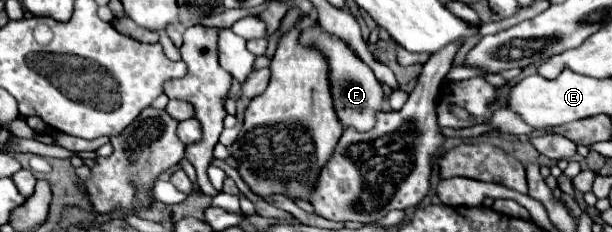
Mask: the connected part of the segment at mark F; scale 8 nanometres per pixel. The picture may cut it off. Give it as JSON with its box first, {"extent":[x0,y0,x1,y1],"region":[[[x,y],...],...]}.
{"extent":[300,17,384,131],"region":[[[302,17],[300,27],[302,27],[302,41],[310,43],[314,47],[320,47],[320,51],[324,51],[324,55],[328,57],[330,85],[332,85],[332,97],[334,97],[334,107],[336,107],[338,119],[344,123],[344,127],[356,127],[358,131],[370,131],[376,123],[374,113],[380,111],[380,105],[384,101],[382,87],[380,87],[378,79],[374,77],[372,69],[362,59],[358,59],[342,39],[322,31],[320,27],[312,27],[310,17]]]}

